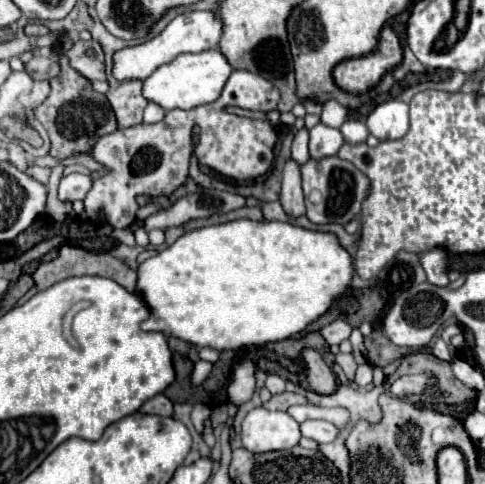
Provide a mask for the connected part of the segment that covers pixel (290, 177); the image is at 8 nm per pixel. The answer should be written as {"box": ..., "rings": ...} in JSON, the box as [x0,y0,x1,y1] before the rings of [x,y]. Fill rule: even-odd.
{"box":[280,160,304,218],"rings":[[[288,160],[282,174],[284,174],[284,178],[282,178],[280,204],[282,204],[284,212],[290,218],[298,218],[298,216],[304,214],[304,196],[302,196],[300,166],[294,160]]]}

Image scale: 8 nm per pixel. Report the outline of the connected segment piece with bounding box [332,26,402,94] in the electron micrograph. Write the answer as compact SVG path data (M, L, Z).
M384 26L374 52L340 62L334 68L332 76L342 90L362 94L368 92L372 86L376 86L380 78L386 72L394 70L400 62L402 62L402 46L398 42L398 36L392 32L390 26Z

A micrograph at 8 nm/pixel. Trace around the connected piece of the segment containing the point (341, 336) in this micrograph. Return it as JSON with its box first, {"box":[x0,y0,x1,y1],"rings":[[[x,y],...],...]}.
{"box":[320,320,352,346],"rings":[[[334,320],[334,322],[330,322],[328,326],[324,326],[320,330],[320,334],[324,336],[324,340],[330,346],[332,344],[340,344],[342,340],[346,340],[350,336],[350,332],[352,332],[352,326],[348,322],[344,322],[344,320]]]}

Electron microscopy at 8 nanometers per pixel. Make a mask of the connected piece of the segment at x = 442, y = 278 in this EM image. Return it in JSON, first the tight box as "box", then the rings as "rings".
{"box":[418,248,448,284],"rings":[[[432,248],[424,254],[418,254],[418,258],[430,284],[448,284],[448,276],[446,276],[448,252],[444,248]]]}

